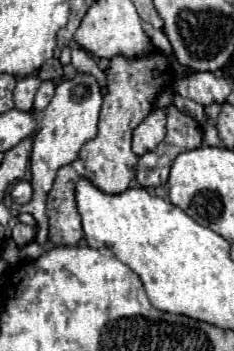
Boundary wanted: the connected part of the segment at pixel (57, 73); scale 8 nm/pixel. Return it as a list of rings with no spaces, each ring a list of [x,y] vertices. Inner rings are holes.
[[[49,59],[41,69],[39,69],[39,79],[47,81],[47,79],[59,79],[63,75],[63,65],[59,63],[59,59]]]

